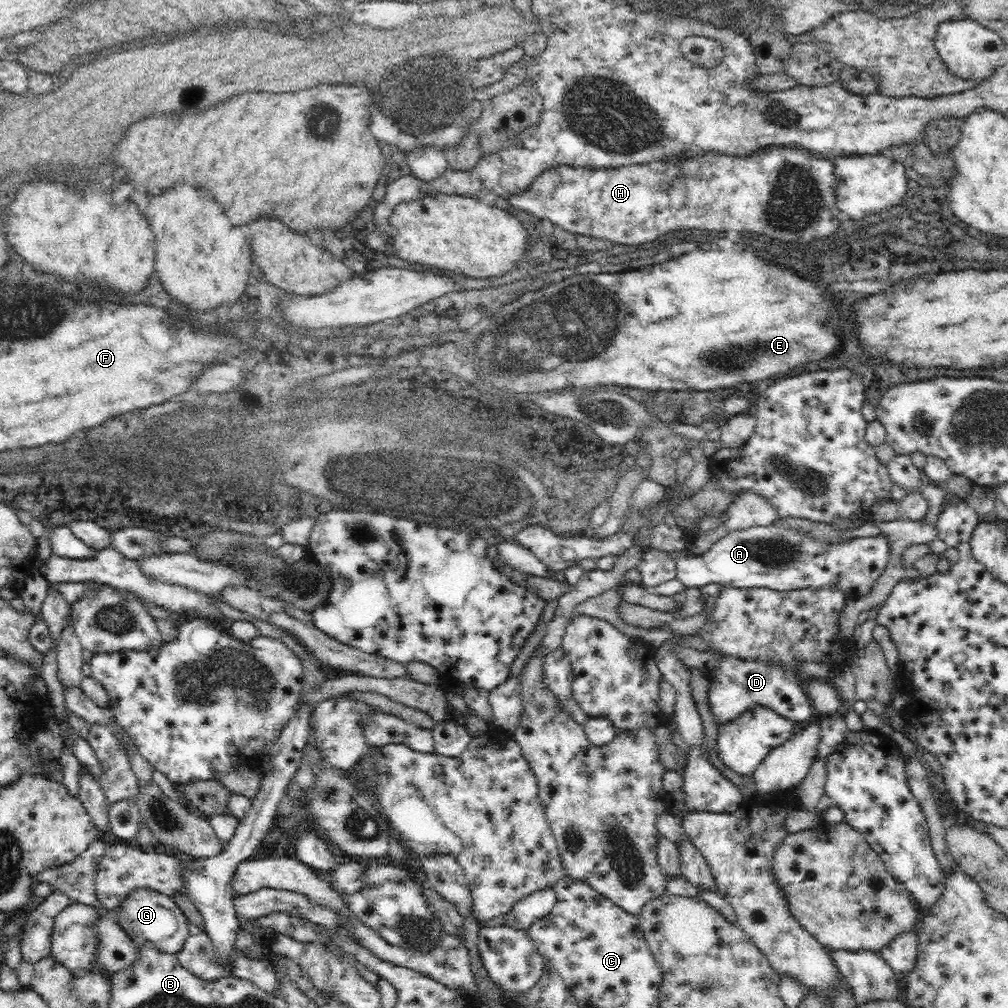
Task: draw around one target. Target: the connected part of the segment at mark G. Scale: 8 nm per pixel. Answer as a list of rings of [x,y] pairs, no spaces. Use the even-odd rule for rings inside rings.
[[[150,888],[133,890],[122,900],[117,914],[121,926],[134,937],[136,944],[151,944],[158,951],[170,954],[180,954],[190,934],[194,932],[186,915],[172,897]]]

